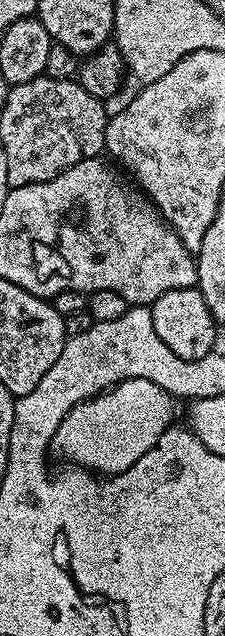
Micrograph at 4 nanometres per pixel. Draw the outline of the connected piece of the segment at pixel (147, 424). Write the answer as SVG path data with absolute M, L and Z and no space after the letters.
M130 378L105 389L94 397L74 406L62 419L51 448L65 457L65 462L95 471L100 475L115 475L134 467L154 443L173 424L172 397L167 388L146 378Z

